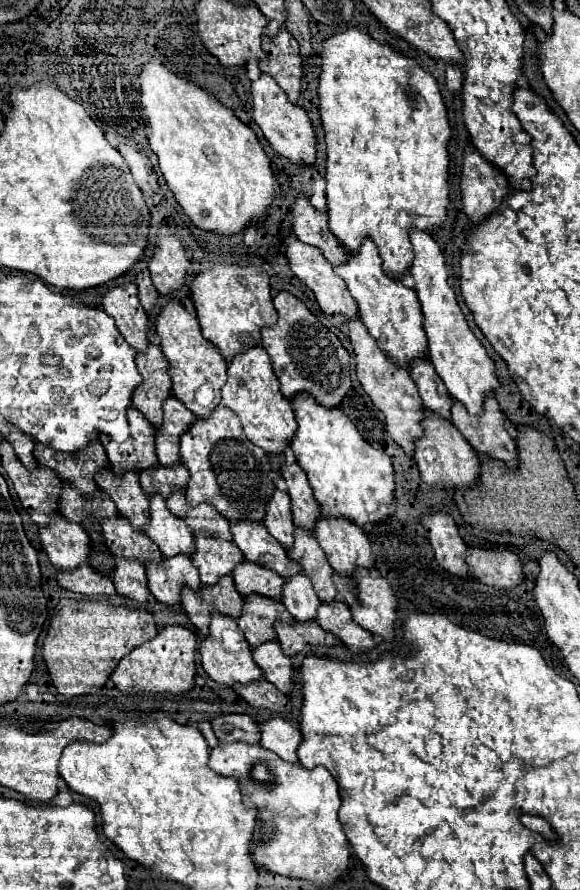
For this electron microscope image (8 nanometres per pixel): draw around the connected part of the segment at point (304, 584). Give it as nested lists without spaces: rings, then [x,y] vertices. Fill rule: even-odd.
[[[298,573],[294,575],[294,579],[288,579],[284,583],[282,603],[296,621],[302,621],[302,623],[316,621],[320,599],[316,597],[310,579],[306,579],[304,573]]]

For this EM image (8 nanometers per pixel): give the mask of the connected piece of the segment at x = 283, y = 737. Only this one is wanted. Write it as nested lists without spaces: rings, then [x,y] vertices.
[[[270,719],[260,725],[262,739],[260,745],[264,749],[274,751],[280,759],[288,763],[298,763],[296,749],[302,743],[302,733],[296,723],[284,721],[284,719]]]

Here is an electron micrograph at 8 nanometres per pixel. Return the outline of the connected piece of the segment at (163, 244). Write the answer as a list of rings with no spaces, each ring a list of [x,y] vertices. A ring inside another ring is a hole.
[[[166,225],[160,227],[158,247],[148,261],[152,283],[160,295],[172,295],[184,287],[184,279],[190,273],[186,251],[180,241],[170,233]]]

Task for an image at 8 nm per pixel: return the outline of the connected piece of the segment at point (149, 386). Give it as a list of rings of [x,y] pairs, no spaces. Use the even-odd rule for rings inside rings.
[[[158,345],[148,347],[146,353],[136,355],[138,371],[142,375],[142,387],[134,391],[132,405],[156,427],[162,427],[162,403],[172,395],[170,363]]]

